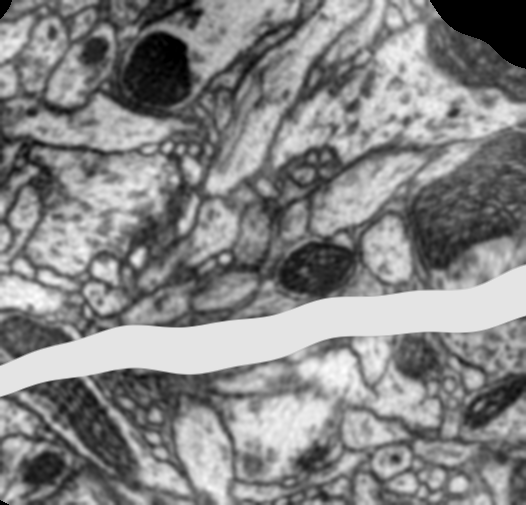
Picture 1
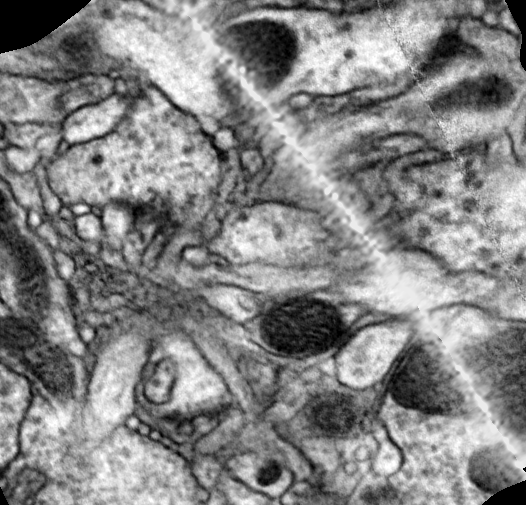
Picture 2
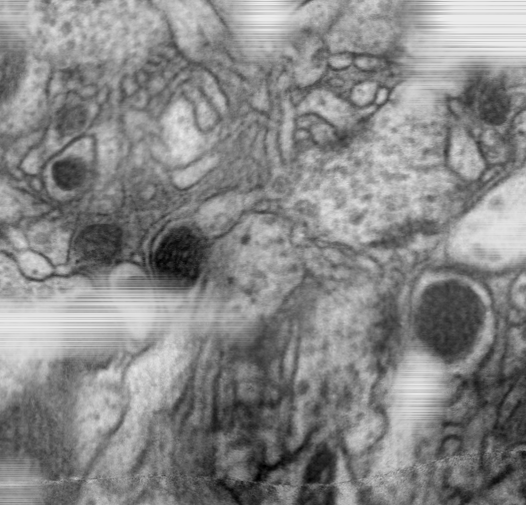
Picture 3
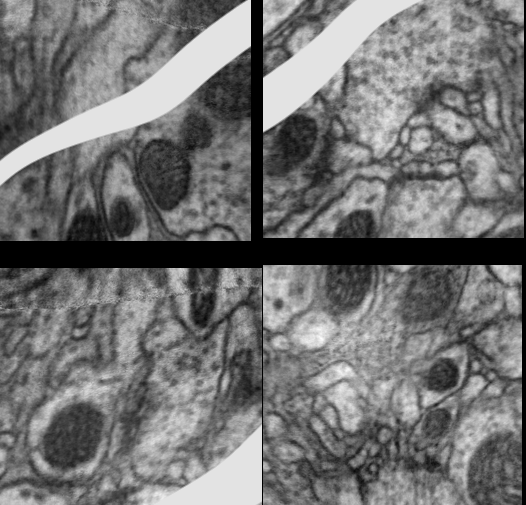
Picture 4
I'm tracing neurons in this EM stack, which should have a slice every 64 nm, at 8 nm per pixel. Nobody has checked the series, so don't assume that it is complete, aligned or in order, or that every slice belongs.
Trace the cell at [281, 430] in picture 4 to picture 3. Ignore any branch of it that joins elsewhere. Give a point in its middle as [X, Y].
[260, 99]

